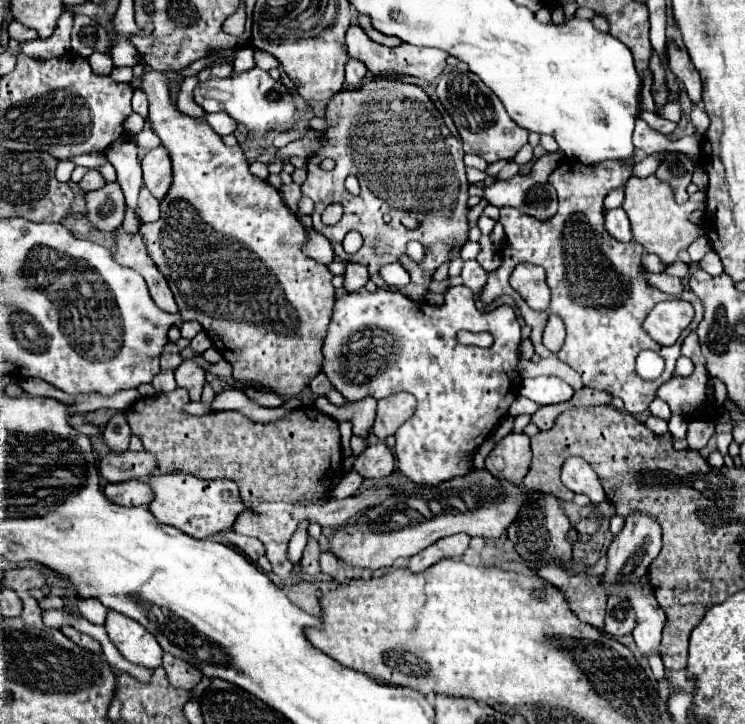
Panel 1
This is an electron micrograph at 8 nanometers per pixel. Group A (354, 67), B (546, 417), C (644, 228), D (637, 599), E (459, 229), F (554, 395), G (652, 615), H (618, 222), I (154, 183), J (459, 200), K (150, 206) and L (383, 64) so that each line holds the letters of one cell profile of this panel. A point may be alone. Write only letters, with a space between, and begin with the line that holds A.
A
B
C
D G
E J
F
H
I
K
L

